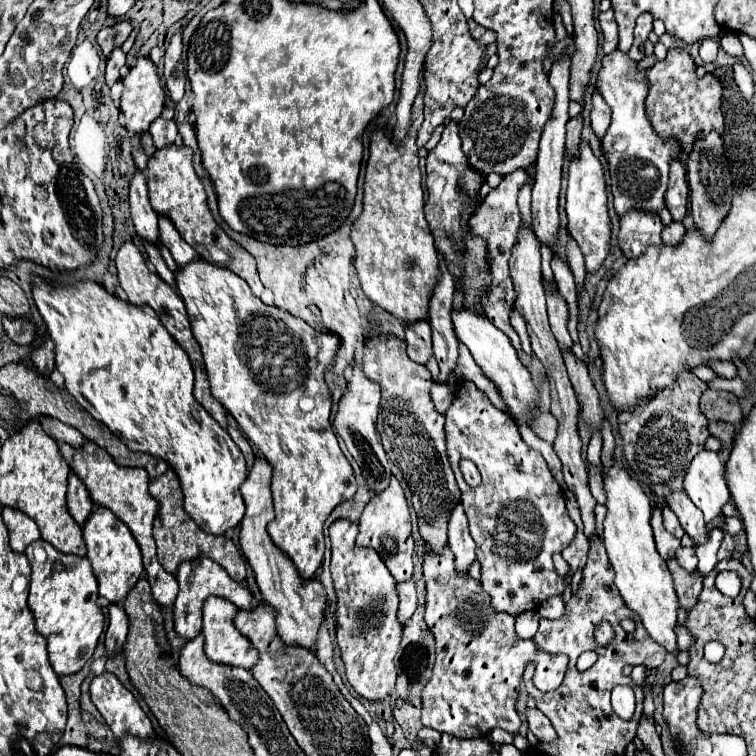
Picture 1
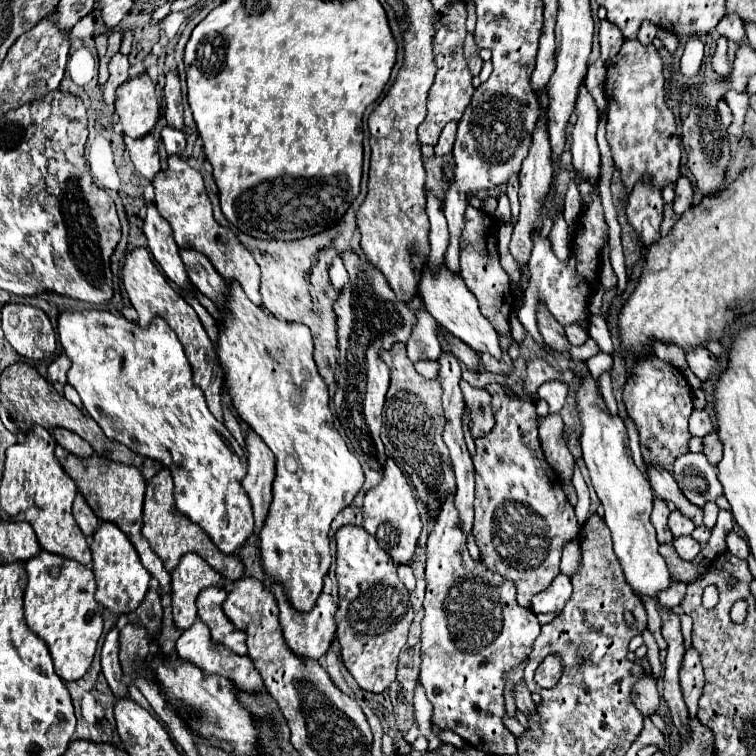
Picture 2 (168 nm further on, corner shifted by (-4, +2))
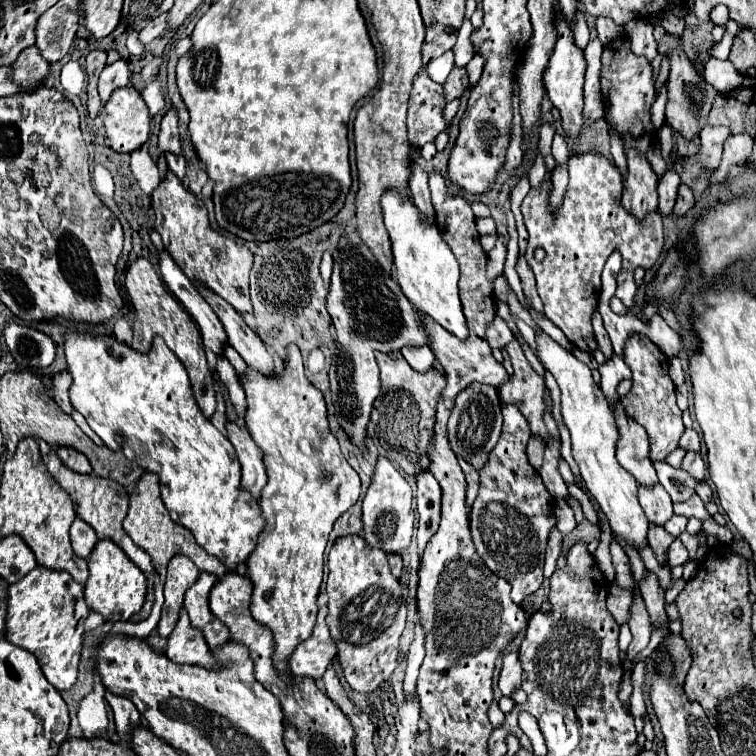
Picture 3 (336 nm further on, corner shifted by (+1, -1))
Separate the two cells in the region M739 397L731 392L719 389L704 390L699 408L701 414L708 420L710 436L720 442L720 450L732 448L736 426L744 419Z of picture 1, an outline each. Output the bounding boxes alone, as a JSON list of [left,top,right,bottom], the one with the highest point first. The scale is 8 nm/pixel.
[[699,389,744,425],[708,421,736,450]]

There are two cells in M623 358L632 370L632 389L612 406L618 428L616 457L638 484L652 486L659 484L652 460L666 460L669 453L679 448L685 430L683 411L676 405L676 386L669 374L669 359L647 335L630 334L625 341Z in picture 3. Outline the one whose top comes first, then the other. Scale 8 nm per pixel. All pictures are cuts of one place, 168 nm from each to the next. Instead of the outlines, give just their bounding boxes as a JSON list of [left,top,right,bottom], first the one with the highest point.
[[619,333,685,460],[613,401,659,484]]

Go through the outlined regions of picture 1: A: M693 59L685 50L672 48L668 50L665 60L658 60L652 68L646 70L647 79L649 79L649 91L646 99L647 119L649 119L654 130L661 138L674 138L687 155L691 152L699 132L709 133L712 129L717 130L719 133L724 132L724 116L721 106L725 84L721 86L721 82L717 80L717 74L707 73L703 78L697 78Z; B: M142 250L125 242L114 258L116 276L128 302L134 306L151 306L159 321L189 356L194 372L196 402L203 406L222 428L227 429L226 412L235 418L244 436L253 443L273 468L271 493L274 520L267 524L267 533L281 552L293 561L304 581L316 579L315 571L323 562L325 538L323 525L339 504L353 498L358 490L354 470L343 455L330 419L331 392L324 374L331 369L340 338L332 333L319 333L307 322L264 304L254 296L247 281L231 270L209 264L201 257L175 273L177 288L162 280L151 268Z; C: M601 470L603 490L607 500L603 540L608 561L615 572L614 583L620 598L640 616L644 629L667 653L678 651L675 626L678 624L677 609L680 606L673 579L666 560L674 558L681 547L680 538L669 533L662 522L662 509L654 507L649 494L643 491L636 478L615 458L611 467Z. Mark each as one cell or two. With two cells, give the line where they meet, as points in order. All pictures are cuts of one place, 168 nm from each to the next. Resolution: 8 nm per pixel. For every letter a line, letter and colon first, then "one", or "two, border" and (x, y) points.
A: one
B: two, border (176, 289), (186, 309), (191, 333), (200, 347), (210, 393), (226, 411)
C: two, border (653, 506), (651, 508), (649, 525), (652, 530), (656, 551), (665, 560)

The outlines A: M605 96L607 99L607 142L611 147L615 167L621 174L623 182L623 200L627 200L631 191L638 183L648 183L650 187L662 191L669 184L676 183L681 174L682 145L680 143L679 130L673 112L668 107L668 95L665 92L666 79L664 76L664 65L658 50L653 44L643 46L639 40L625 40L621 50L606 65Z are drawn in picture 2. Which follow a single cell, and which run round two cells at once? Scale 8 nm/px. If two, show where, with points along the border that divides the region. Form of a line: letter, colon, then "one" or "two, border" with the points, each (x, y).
A: one

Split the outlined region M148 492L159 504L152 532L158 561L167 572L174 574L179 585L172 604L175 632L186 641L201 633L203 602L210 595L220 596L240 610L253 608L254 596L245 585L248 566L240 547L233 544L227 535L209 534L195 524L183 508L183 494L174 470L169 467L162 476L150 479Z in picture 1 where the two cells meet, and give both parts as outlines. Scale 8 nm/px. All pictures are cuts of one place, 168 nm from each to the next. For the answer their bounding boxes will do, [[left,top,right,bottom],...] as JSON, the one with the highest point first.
[[148,467,247,584],[172,556,255,641]]

